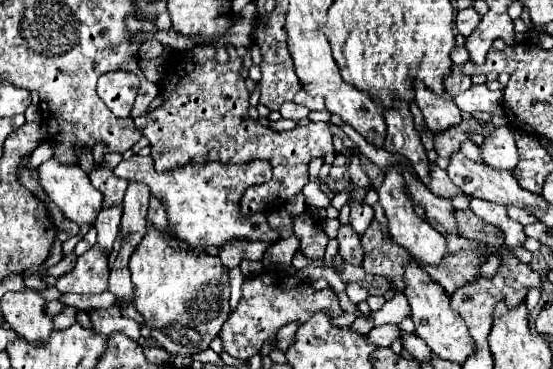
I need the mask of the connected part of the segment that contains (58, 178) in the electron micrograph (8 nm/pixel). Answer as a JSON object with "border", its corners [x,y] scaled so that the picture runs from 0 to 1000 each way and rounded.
{"border":[[[89,428],[71,450],[71,499],[85,520],[85,531],[110,564],[118,591],[139,602],[139,607],[168,607],[175,591],[175,575],[186,553],[183,520],[165,504],[157,472],[139,444],[110,444],[103,428]]]}

